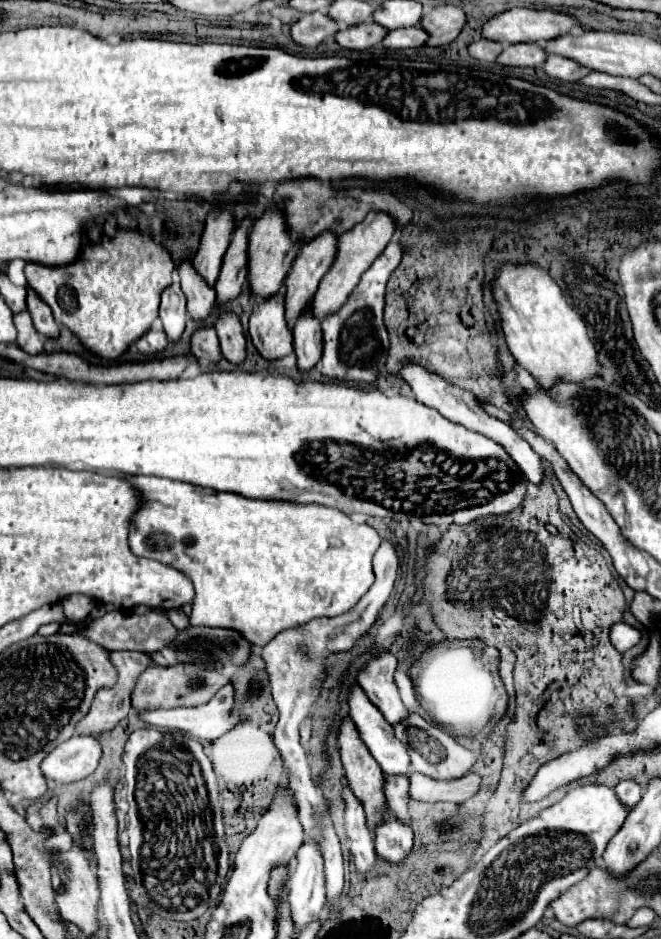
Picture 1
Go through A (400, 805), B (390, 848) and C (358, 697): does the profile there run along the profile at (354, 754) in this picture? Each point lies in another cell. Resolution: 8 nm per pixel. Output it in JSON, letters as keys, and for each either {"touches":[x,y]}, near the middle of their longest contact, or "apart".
{"A":{"touches":[382,791]},"B":{"touches":[380,818]},"C":{"touches":[366,745]}}

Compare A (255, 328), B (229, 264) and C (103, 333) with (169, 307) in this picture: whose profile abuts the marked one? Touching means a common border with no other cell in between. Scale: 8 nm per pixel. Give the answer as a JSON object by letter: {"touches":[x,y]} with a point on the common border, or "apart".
{"A":"apart","B":"apart","C":{"touches":[159,301]}}

